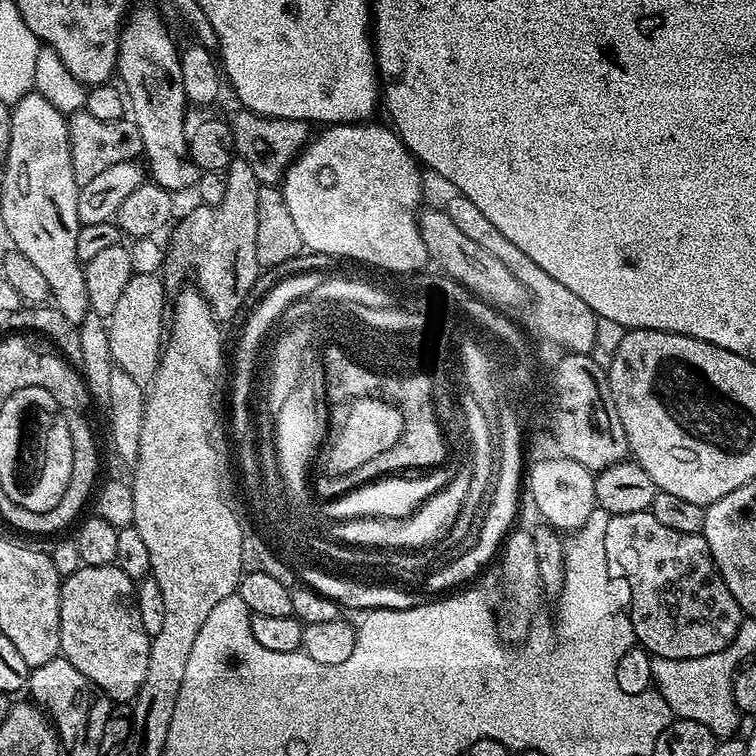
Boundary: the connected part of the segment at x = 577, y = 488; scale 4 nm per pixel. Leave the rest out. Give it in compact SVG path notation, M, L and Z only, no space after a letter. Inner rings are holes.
M545 455L543 462L528 464L526 472L532 478L528 481L536 495L536 509L539 519L555 528L560 534L572 534L583 526L586 518L597 511L595 496L596 476L586 466L574 462L569 456Z

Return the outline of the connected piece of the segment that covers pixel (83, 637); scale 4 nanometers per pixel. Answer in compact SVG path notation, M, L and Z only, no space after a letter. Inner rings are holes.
M85 564L74 574L63 577L60 586L60 655L70 662L70 666L82 670L82 674L86 674L94 686L101 688L109 700L135 700L150 666L151 645L152 641L142 626L142 617L138 614L136 584L126 578L126 574L122 574L115 564Z

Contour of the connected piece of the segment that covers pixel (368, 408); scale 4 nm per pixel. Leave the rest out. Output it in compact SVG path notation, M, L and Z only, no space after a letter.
M361 396L353 401L340 424L340 429L337 432L335 429L327 437L318 456L318 460L324 463L324 472L329 478L350 474L350 470L358 470L362 462L378 458L378 454L390 450L390 446L394 446L394 442L398 442L402 434L404 419L395 404L387 404L385 400L378 400L375 396Z

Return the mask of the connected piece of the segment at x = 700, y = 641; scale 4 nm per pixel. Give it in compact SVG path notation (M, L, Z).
M651 510L609 515L606 522L606 562L608 563L608 571L612 573L613 577L620 579L621 576L628 583L628 596L632 599L632 604L630 603L632 629L636 635L636 644L643 648L645 652L653 657L661 656L662 658L681 660L682 658L706 658L706 654L718 654L718 650L726 650L733 647L736 635L738 634L738 626L742 619L742 613L738 602L734 598L734 594L730 594L730 590L726 586L726 582L722 578L714 558L710 554L710 546L706 542L704 535L679 533L678 530L662 526L662 523L658 522Z

